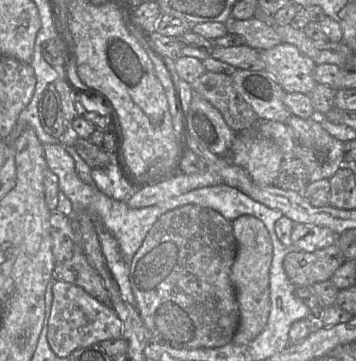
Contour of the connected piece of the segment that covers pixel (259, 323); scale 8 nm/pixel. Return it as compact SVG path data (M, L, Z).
M242 215L232 222L237 242L237 255L230 279L236 292L240 320L231 343L245 345L253 341L266 327L270 313L269 271L273 258L270 234L263 222L251 215Z

